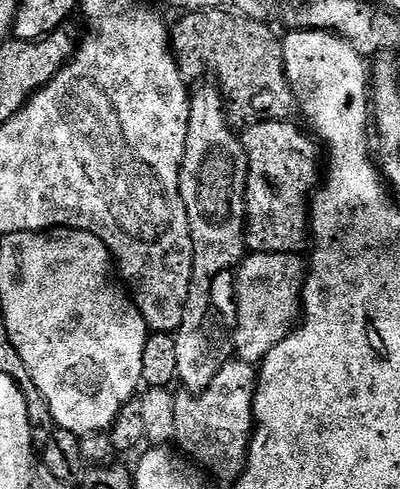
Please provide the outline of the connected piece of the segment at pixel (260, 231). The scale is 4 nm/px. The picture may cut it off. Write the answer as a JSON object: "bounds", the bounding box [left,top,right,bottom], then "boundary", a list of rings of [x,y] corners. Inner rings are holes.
{"bounds":[242,120,322,254],"boundary":[[[291,120],[259,121],[256,125],[247,126],[242,133],[244,150],[248,156],[246,187],[248,220],[244,231],[244,243],[254,253],[299,254],[300,248],[306,245],[310,237],[310,198],[317,188],[318,178],[322,173],[322,153],[317,142],[307,132],[304,134],[298,126],[292,124]]]}

